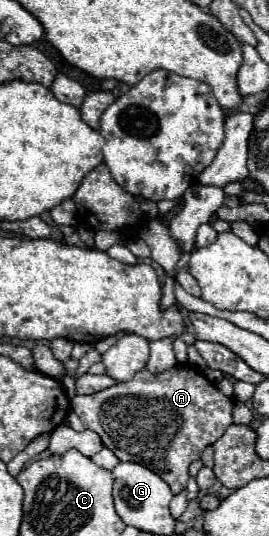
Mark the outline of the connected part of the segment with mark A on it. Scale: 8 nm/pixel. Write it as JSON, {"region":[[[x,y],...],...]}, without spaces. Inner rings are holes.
{"region":[[[185,365],[155,375],[141,369],[127,383],[73,399],[77,399],[77,407],[83,407],[85,427],[95,431],[107,449],[121,461],[147,465],[175,495],[187,485],[189,463],[199,459],[203,449],[213,445],[233,423],[233,399],[225,397],[203,373]]]}

